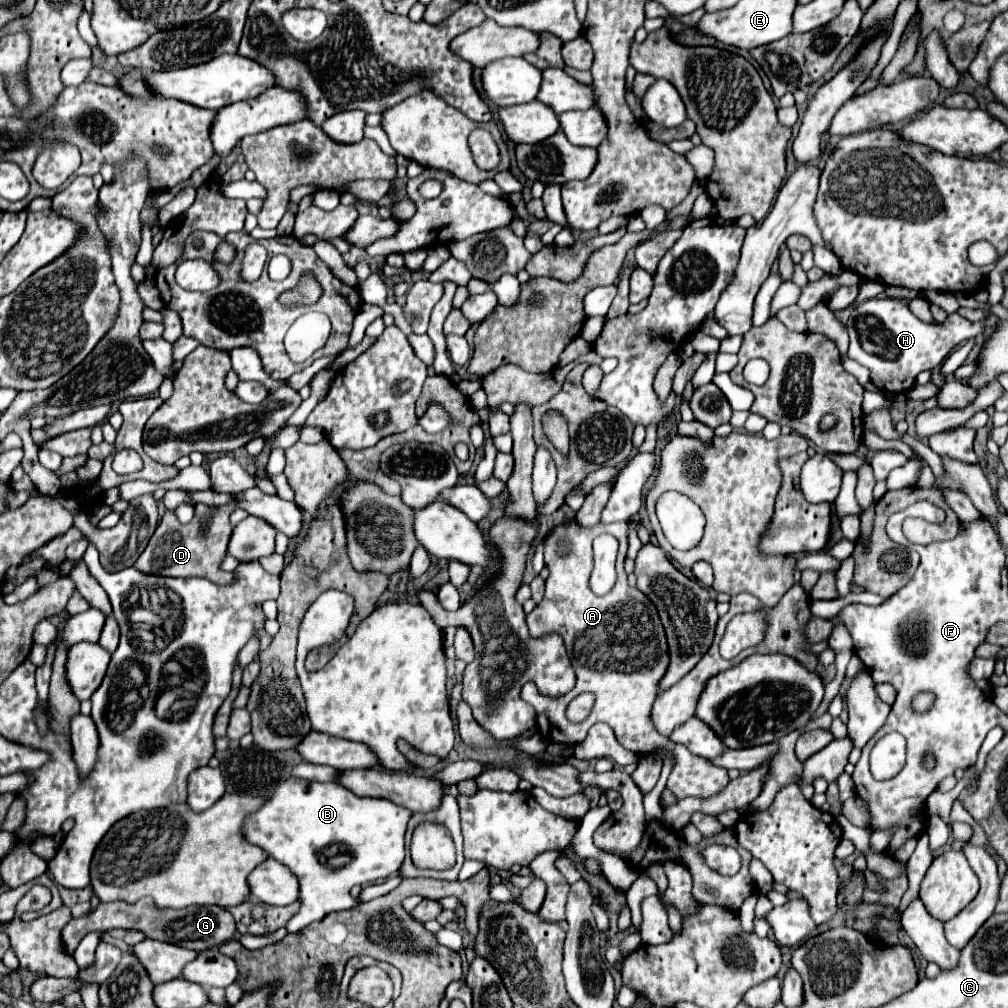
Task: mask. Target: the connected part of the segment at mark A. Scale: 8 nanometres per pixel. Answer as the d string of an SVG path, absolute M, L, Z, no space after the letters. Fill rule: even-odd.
M571 519L571 523L575 523L575 527L569 527L569 531L567 521L557 525L553 535L545 541L545 563L549 567L549 577L545 581L545 595L541 603L527 615L527 625L533 637L555 631L565 639L571 665L577 673L577 685L573 687L573 693L551 699L539 695L533 683L525 683L521 687L521 699L533 705L537 713L537 727L539 721L549 723L549 743L573 747L585 739L591 725L595 725L597 721L605 721L615 731L617 741L637 755L651 753L661 747L667 747L675 753L677 763L669 775L667 787L679 799L709 799L721 793L729 783L727 771L723 771L721 767L711 767L707 759L695 757L685 747L671 743L667 737L659 735L651 723L651 705L661 693L659 677L663 677L663 671L667 671L669 653L665 631L655 605L641 591L629 589L627 585L627 575L623 571L623 559L627 553L627 523L595 527L583 527L575 519ZM601 533L611 533L619 541L619 553L615 563L617 581L609 593L595 595L589 587L589 575L593 571L591 543ZM561 541L569 543L569 551L563 555L559 553ZM579 693L593 693L595 705L585 721L571 723L565 715L565 709Z

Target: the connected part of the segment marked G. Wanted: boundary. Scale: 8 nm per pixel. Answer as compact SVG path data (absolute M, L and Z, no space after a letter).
M141 899L139 903L131 905L131 903L123 903L123 901L115 901L115 903L99 903L97 911L93 911L91 915L83 915L77 919L71 919L67 923L67 927L63 927L63 947L69 955L73 955L73 951L79 945L79 939L83 939L87 933L91 931L109 931L109 929L139 929L143 931L149 939L157 939L157 941L167 941L179 947L187 947L193 951L205 951L211 947L219 947L227 941L233 939L235 935L235 921L233 915L217 905L191 905L185 909L167 909L167 911L159 911L159 907L155 907L155 903L151 903L151 899Z

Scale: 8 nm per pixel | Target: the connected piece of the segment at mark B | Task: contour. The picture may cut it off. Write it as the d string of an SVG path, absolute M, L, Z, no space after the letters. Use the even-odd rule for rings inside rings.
M287 779L275 787L275 791L269 795L269 799L241 825L241 835L249 841L261 847L269 857L277 859L285 867L291 869L291 873L299 879L299 911L291 917L287 923L287 931L295 933L307 927L307 923L313 923L315 919L323 919L323 915L331 911L351 909L351 889L355 885L373 883L377 879L395 875L403 863L405 857L405 827L411 817L411 811L395 805L389 799L371 799L371 797L357 797L355 793L347 791L345 787L339 787L337 783L313 783L305 779ZM335 853L349 855L349 863L343 867L331 867L327 859Z

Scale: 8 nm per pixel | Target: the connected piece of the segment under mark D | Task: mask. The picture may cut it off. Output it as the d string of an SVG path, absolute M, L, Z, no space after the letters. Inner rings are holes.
M197 505L195 507L195 517L191 523L187 525L181 525L175 517L173 511L165 511L163 519L159 521L159 527L155 531L155 535L151 537L151 543L147 545L147 549L141 553L141 557L135 561L135 569L145 573L145 575L159 575L159 577L205 577L217 585L229 585L233 583L233 573L227 573L227 571L221 571L219 565L223 561L223 557L227 555L227 539L231 537L231 531L233 531L233 525L229 523L229 515L235 507L207 507L207 505ZM207 517L213 517L211 519L211 527L205 535L199 533L199 525L207 519Z

